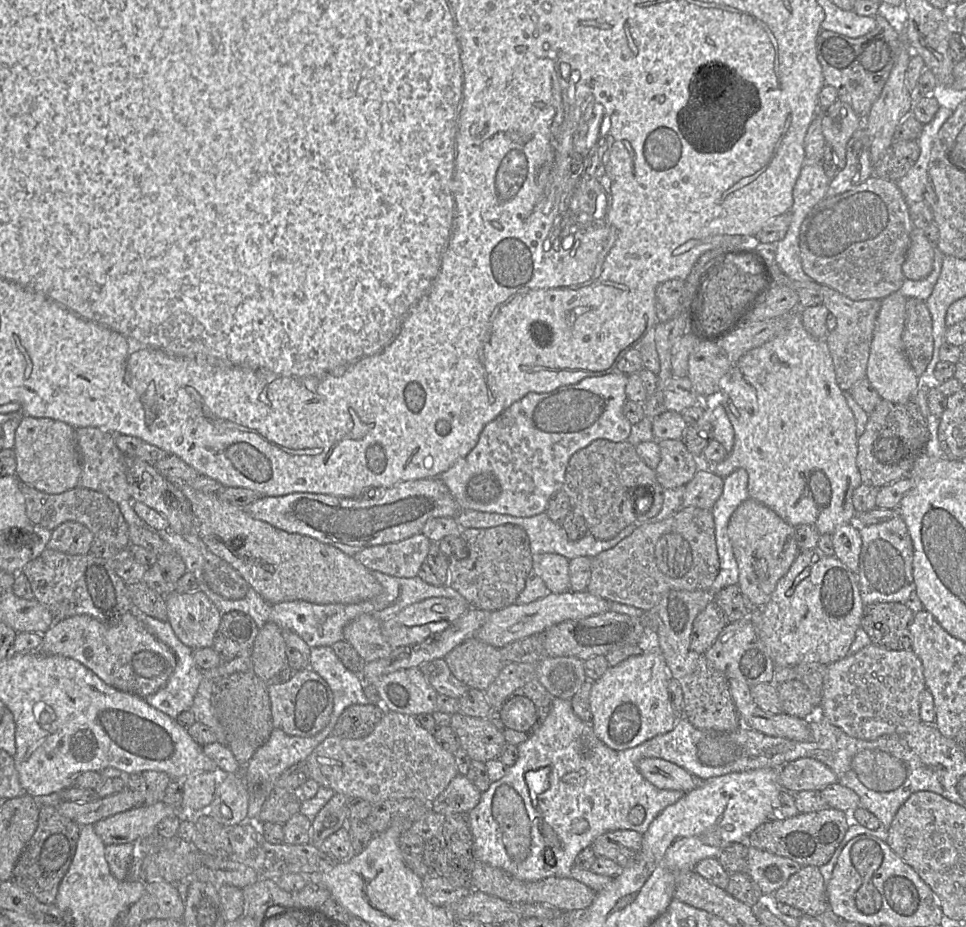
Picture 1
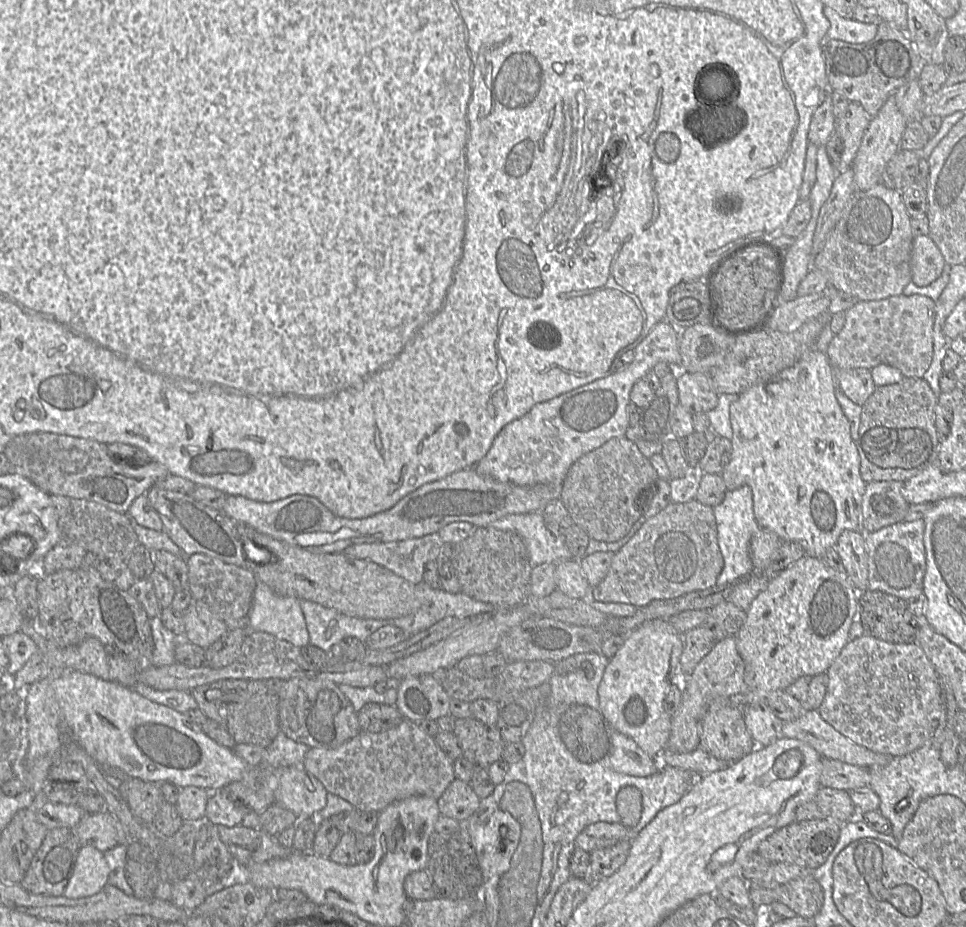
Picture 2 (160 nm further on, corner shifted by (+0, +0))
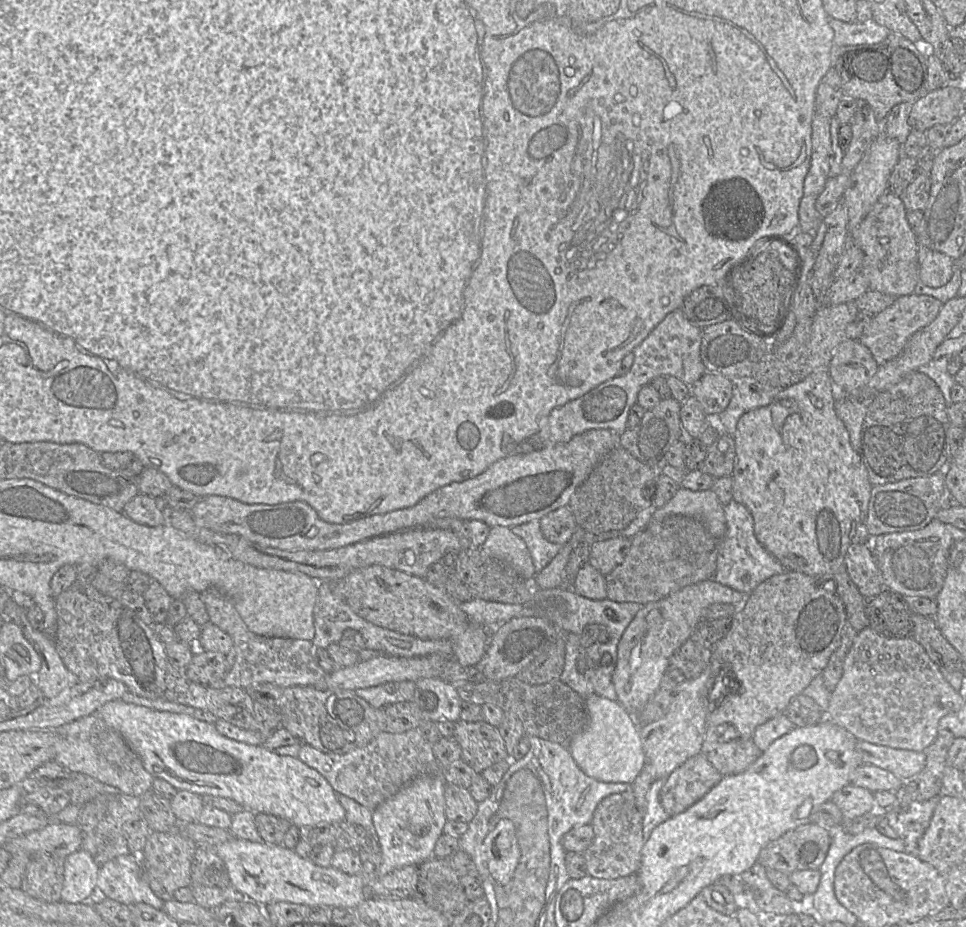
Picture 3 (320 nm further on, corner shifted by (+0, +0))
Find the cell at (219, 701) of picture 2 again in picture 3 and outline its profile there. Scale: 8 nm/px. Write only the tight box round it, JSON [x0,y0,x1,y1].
[53,581,281,735]

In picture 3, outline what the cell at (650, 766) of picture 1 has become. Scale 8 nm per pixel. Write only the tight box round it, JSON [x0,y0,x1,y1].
[568,694,646,784]

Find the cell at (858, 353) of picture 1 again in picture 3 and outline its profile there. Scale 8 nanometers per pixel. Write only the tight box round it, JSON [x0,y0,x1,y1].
[857,293,942,365]

